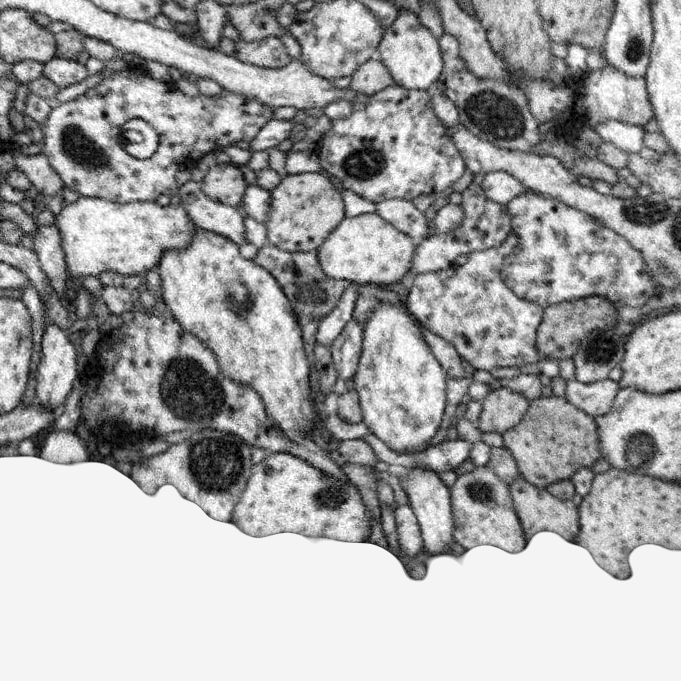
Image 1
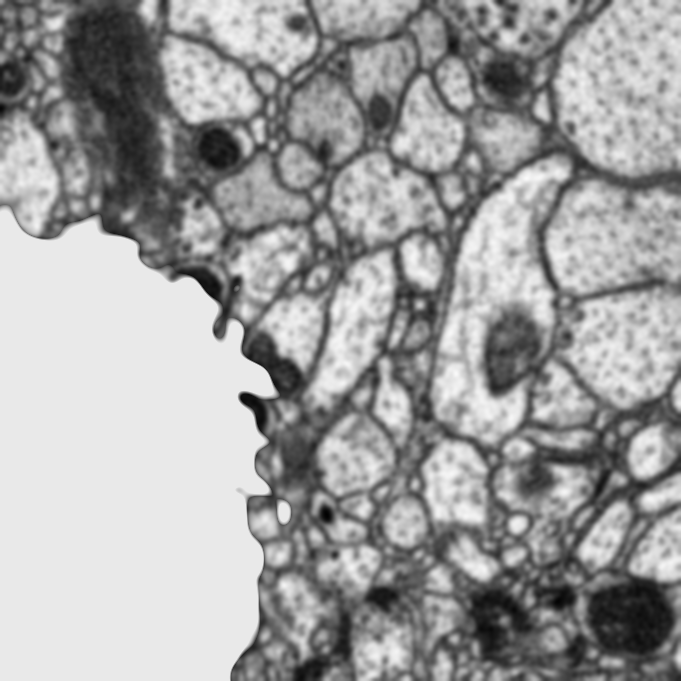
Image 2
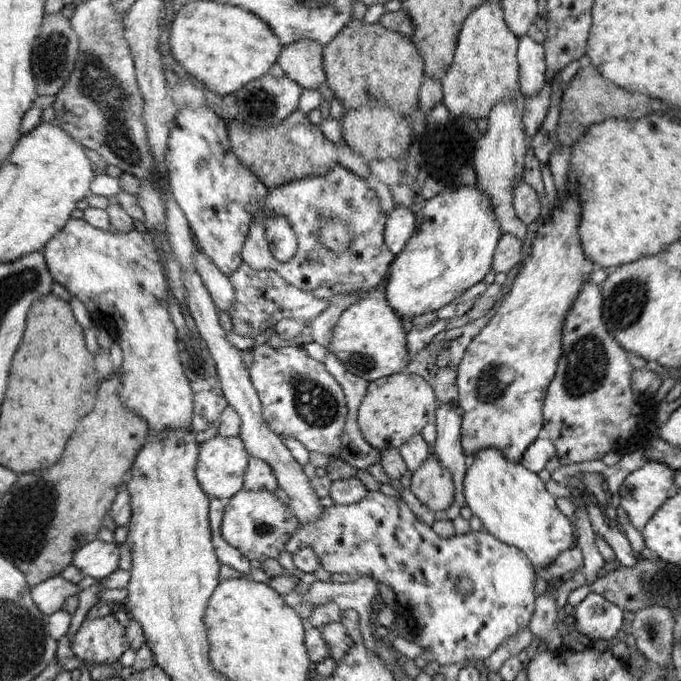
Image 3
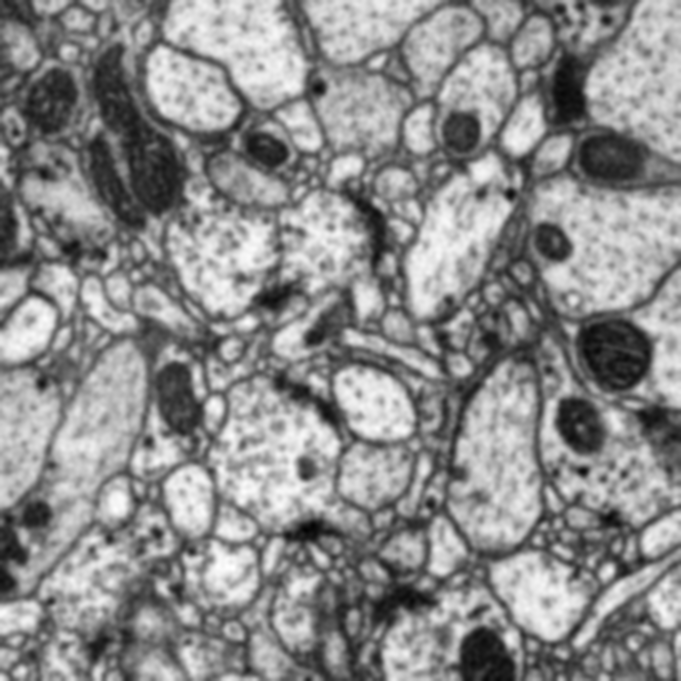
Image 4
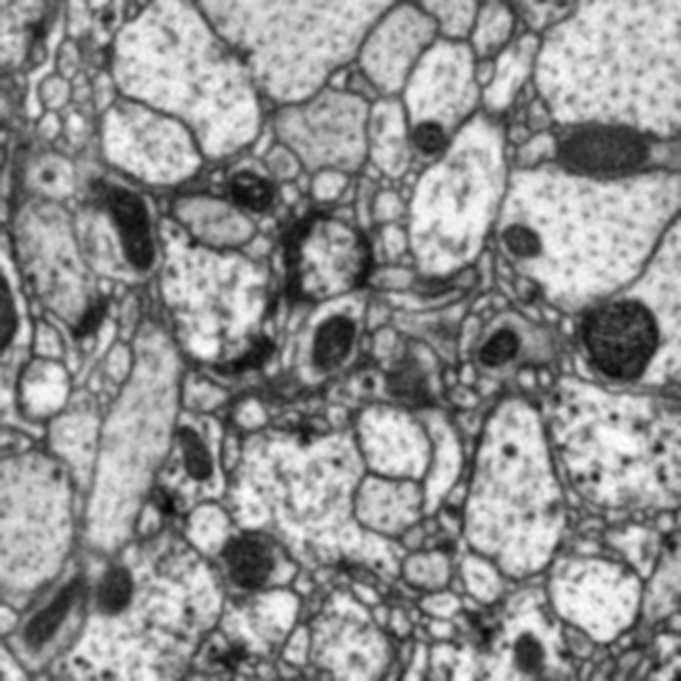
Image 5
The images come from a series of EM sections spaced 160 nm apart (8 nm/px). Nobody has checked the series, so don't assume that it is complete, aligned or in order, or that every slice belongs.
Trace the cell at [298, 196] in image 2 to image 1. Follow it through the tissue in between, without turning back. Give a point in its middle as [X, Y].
[561, 328]

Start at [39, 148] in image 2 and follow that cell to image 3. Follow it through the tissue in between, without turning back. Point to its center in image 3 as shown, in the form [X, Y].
[27, 203]

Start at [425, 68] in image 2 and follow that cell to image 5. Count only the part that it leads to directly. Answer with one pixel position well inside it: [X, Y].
[457, 10]

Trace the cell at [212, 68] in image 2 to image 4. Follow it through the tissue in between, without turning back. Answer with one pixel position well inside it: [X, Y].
[190, 93]

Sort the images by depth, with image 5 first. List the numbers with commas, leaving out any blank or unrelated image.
5, 4, 1, 3, 2

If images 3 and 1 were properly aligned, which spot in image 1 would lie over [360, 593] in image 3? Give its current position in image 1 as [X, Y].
[207, 63]

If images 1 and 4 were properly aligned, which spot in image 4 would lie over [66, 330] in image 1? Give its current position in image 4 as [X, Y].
[630, 556]

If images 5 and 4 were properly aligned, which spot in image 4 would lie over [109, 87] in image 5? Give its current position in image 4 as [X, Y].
[148, 24]

